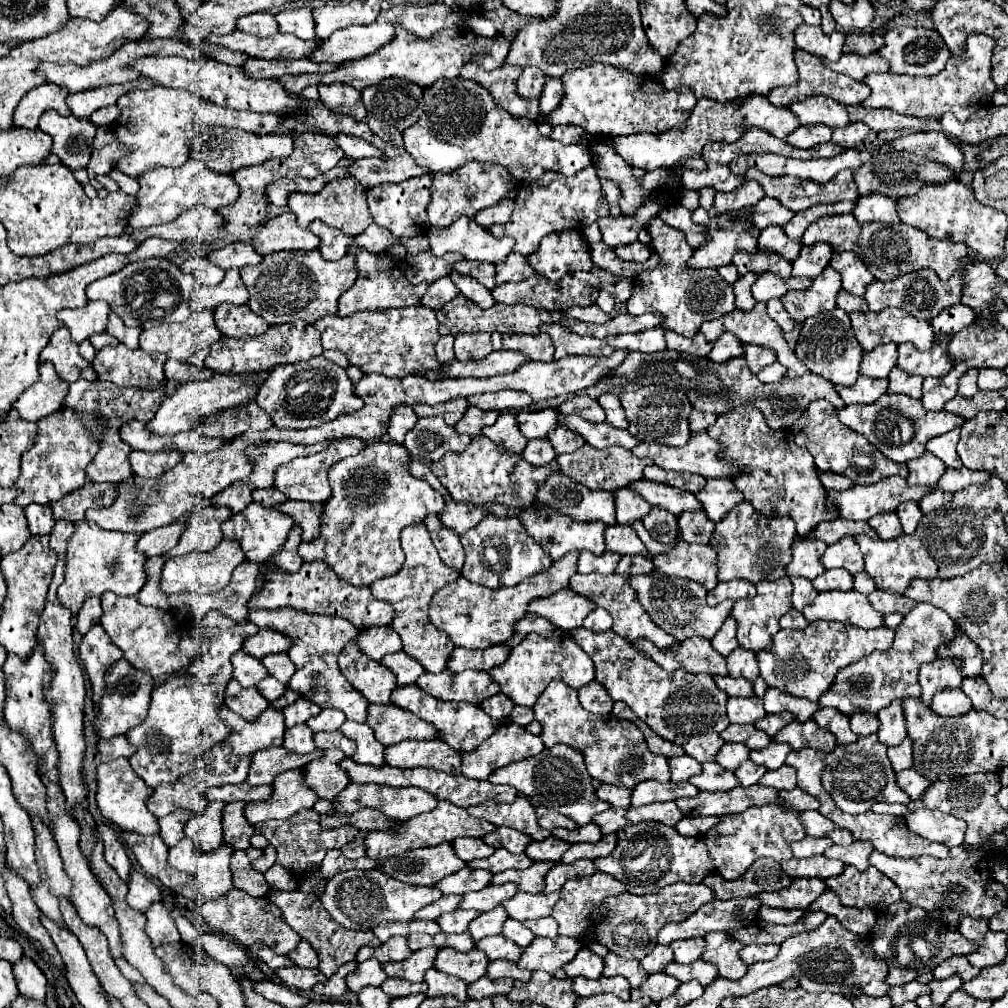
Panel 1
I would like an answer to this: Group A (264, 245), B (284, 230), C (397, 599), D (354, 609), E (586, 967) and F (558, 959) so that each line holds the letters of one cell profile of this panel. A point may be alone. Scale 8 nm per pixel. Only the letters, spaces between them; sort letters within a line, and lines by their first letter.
A B
C
D
E
F

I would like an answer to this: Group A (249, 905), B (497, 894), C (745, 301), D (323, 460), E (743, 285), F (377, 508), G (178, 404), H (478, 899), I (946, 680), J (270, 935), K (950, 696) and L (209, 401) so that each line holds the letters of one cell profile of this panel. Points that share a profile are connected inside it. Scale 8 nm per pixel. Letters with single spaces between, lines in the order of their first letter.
A J
B H
C E
D
F
G L
I
K

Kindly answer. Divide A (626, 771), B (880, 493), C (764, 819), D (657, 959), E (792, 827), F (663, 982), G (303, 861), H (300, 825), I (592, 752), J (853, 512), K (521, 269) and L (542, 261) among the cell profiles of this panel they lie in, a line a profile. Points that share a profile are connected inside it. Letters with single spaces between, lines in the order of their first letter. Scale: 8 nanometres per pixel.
A I
B J
C E
D
F
G H
K
L

